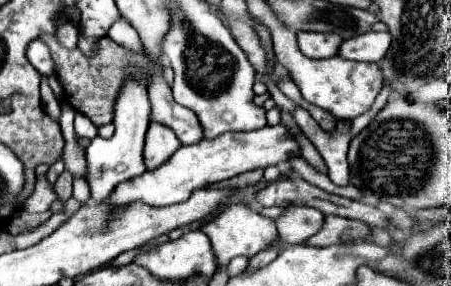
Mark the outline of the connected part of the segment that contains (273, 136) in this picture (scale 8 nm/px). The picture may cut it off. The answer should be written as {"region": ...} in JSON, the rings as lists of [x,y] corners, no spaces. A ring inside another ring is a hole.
{"region":[[[281,123],[275,127],[267,125],[257,131],[223,133],[221,137],[215,137],[215,139],[201,139],[195,145],[183,145],[157,169],[145,171],[139,177],[119,183],[111,191],[107,205],[109,209],[121,209],[121,207],[127,207],[139,201],[153,205],[153,207],[167,207],[173,203],[183,203],[197,189],[205,189],[211,183],[231,179],[245,171],[277,165],[281,161],[287,161],[291,155],[299,155],[299,145]]]}

